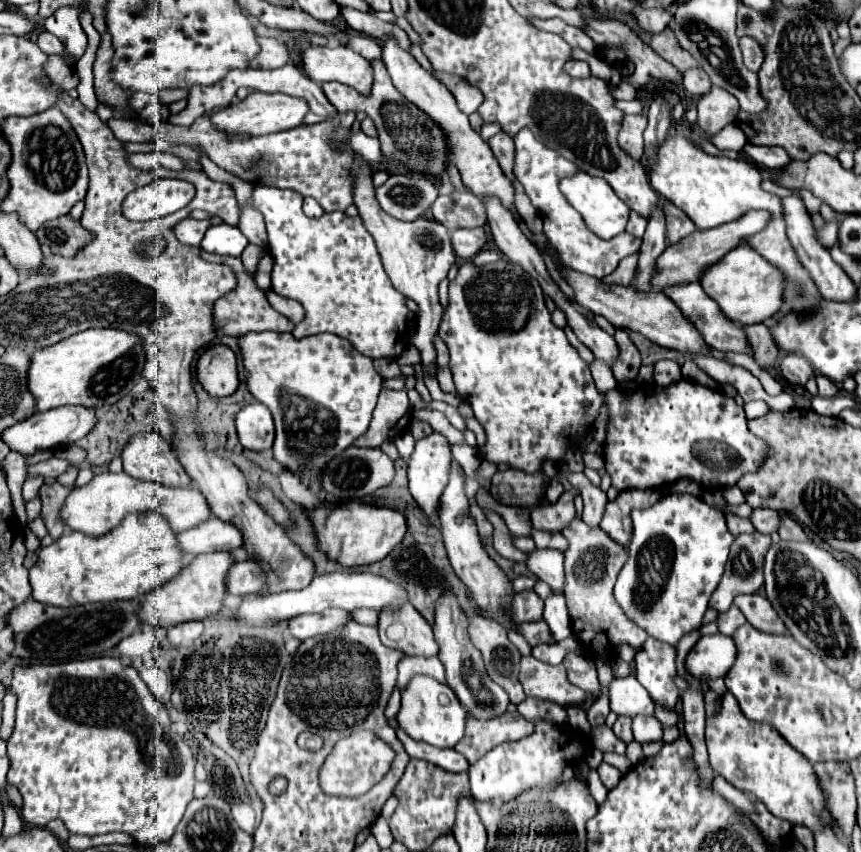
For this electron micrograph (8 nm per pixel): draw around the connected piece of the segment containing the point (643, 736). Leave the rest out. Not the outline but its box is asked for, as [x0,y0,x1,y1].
[632,717,662,743]

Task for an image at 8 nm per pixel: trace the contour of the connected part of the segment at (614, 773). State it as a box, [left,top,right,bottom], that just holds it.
[598,761,622,789]

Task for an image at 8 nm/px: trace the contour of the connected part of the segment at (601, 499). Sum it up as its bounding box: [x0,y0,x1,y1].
[562,472,608,527]

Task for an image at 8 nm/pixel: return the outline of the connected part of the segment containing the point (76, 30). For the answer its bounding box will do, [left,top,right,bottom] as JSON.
[44,7,88,63]

